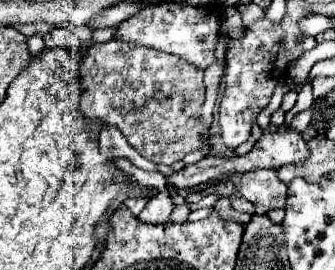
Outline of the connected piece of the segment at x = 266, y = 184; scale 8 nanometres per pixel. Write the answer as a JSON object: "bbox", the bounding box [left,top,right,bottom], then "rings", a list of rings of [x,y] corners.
{"bbox":[240,170,286,214],"rings":[[[278,170],[246,172],[240,178],[240,196],[250,200],[258,214],[266,214],[286,204],[286,184],[278,178]]]}

